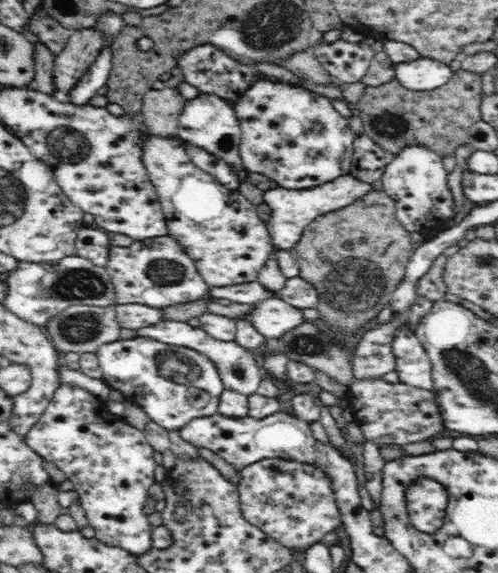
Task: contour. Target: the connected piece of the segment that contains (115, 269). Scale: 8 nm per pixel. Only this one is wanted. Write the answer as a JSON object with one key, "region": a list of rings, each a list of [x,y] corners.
{"region":[[[159,236],[134,241],[129,247],[111,246],[107,272],[115,287],[116,304],[141,304],[163,309],[203,299],[210,286],[205,283],[183,244],[175,237]]]}

